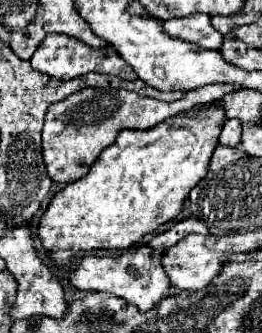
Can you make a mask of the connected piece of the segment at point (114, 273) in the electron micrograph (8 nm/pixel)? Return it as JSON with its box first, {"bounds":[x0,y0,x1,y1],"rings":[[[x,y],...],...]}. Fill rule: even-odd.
{"bounds":[70,245,172,313],"rings":[[[140,245],[138,249],[134,249],[134,253],[126,251],[112,257],[82,257],[76,271],[70,277],[70,283],[78,289],[104,291],[122,297],[128,303],[136,305],[142,313],[154,309],[162,299],[168,297],[168,291],[172,289],[172,283],[162,267],[162,253],[148,245]]]}

